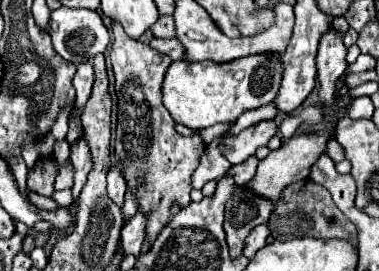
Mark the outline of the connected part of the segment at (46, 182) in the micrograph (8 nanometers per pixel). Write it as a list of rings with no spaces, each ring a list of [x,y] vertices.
[[[47,159],[47,161],[39,163],[29,173],[29,179],[27,179],[29,191],[45,195],[45,197],[53,197],[53,193],[55,193],[55,187],[53,187],[55,175],[57,175],[57,165],[53,163],[53,159]]]

